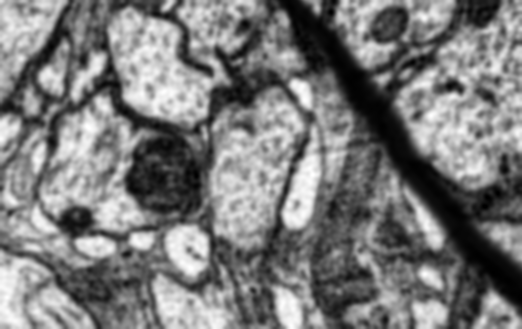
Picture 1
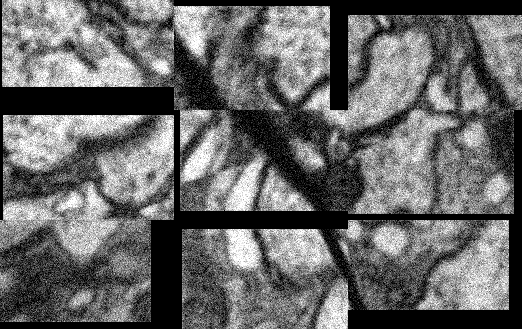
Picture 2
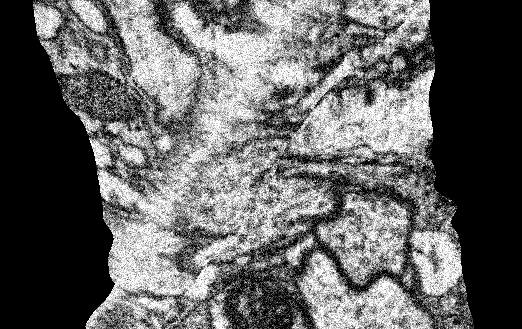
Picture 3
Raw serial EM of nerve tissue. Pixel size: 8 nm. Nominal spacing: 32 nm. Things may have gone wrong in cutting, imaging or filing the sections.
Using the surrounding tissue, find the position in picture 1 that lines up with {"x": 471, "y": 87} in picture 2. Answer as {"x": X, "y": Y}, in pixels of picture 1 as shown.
{"x": 57, "y": 59}

